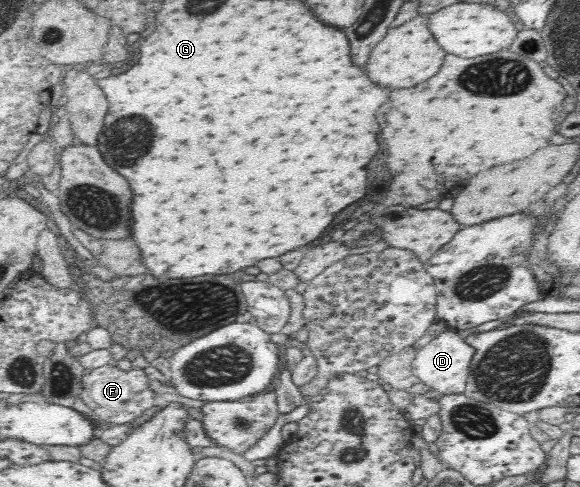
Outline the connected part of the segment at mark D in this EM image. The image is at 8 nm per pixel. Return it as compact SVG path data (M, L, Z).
M449 329L440 334L426 346L418 349L411 363L413 374L418 377L422 383L428 385L430 390L436 390L444 396L464 394L470 373L472 357L474 355L472 346L464 341L465 338L456 334L454 329Z

